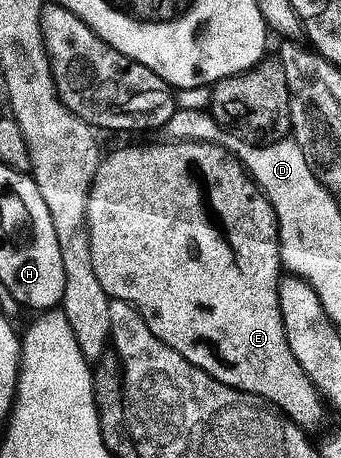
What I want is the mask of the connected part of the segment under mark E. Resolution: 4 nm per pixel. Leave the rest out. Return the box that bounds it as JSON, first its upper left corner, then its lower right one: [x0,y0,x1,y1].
[87,140,325,428]

